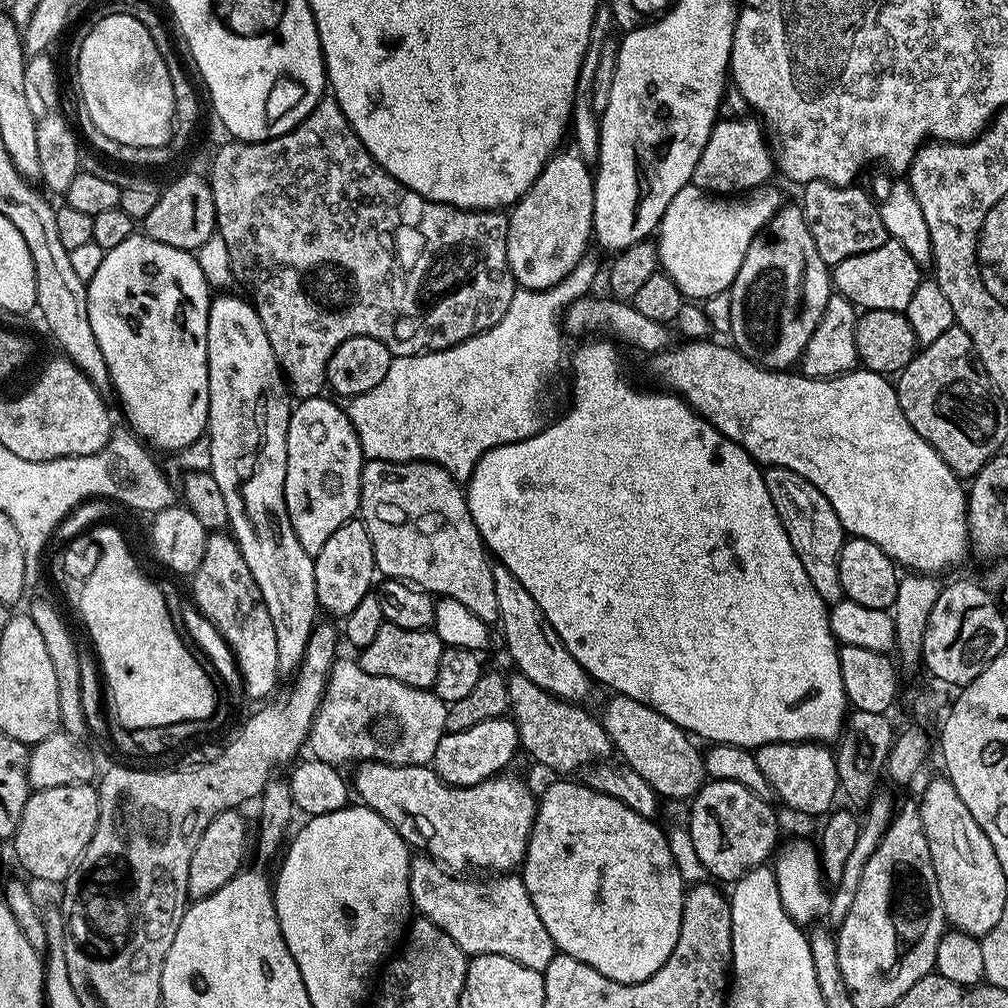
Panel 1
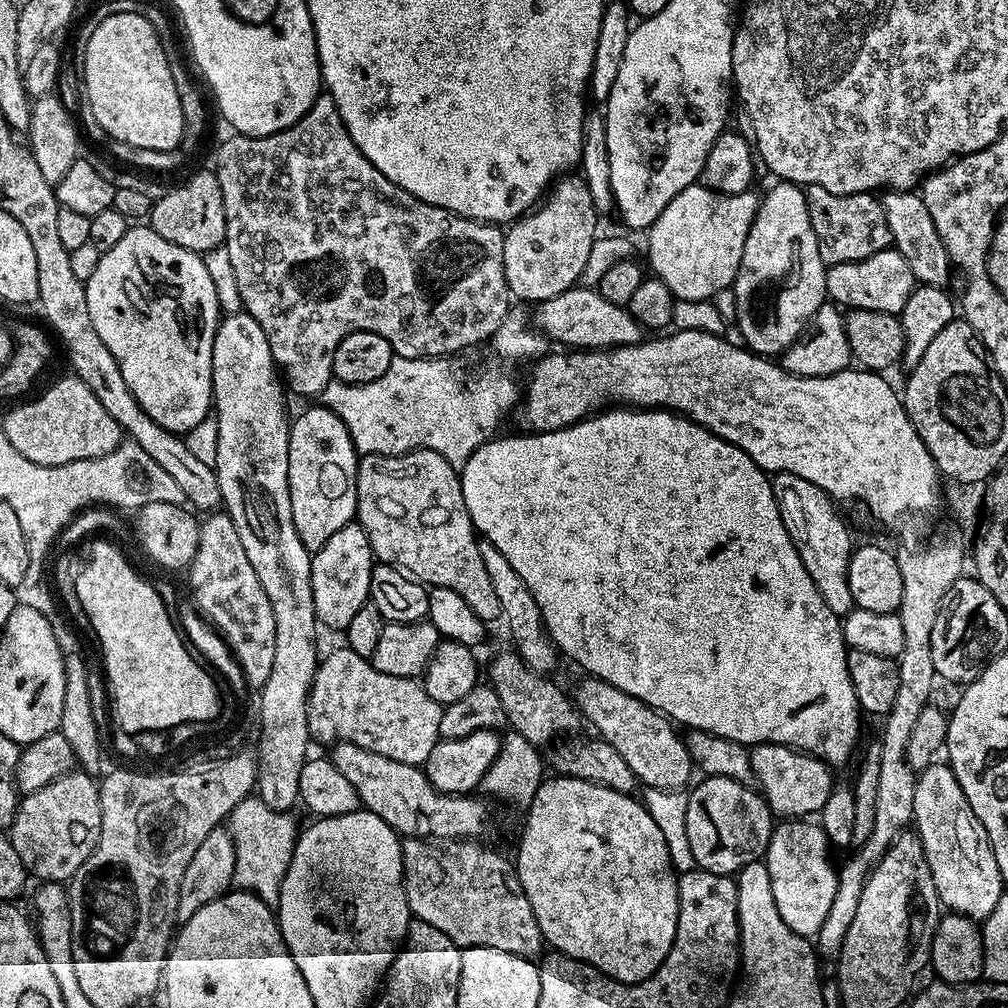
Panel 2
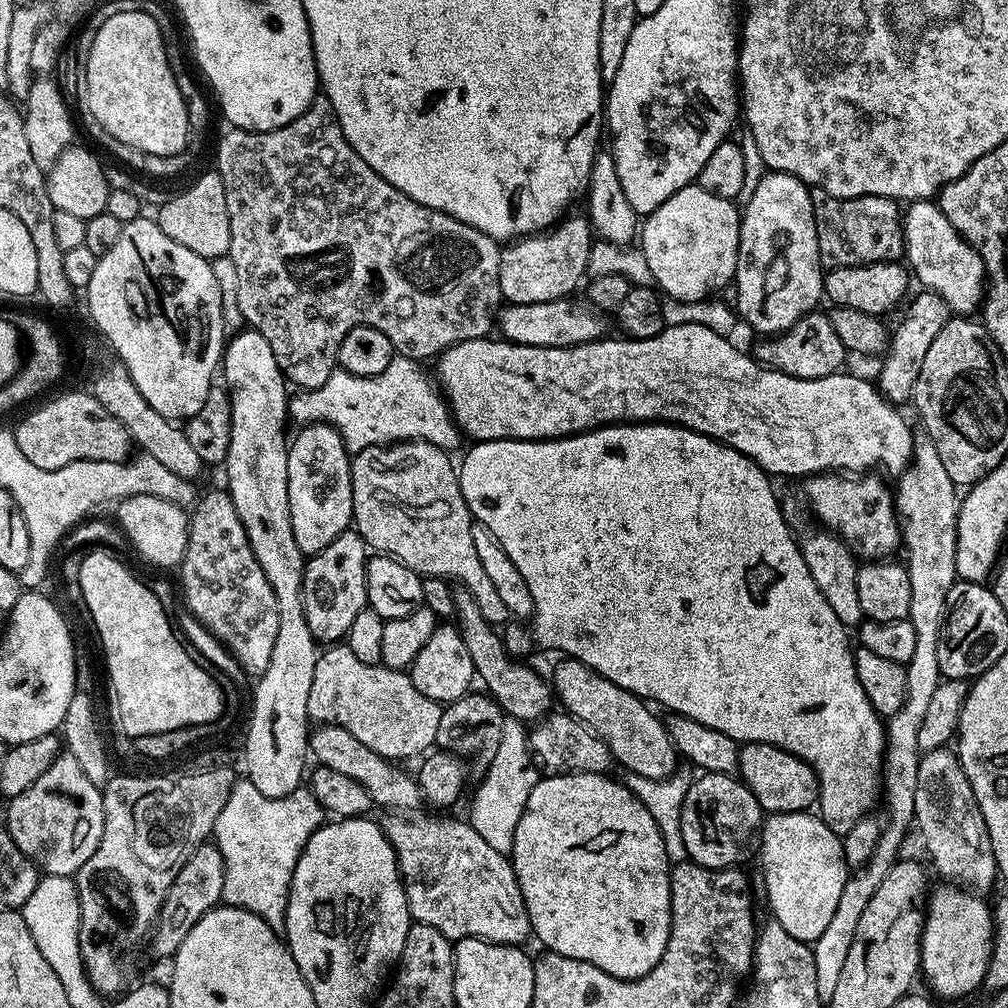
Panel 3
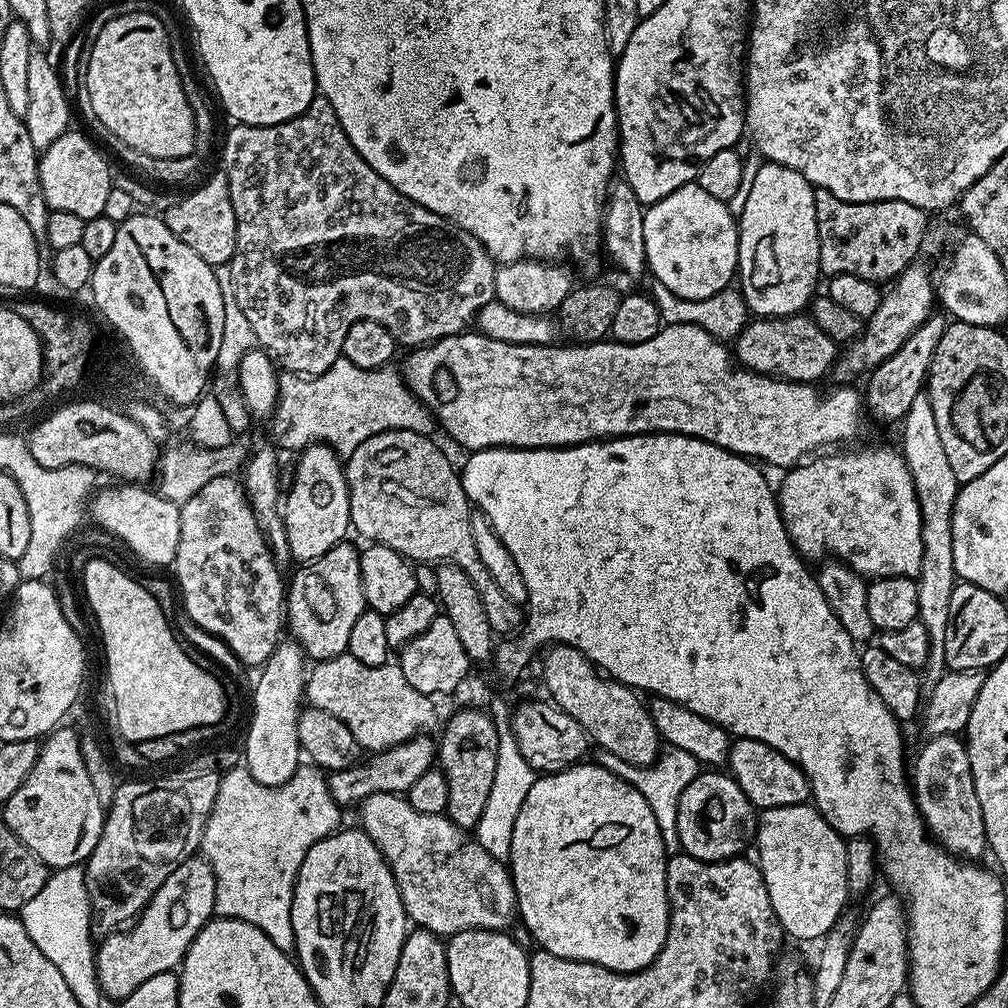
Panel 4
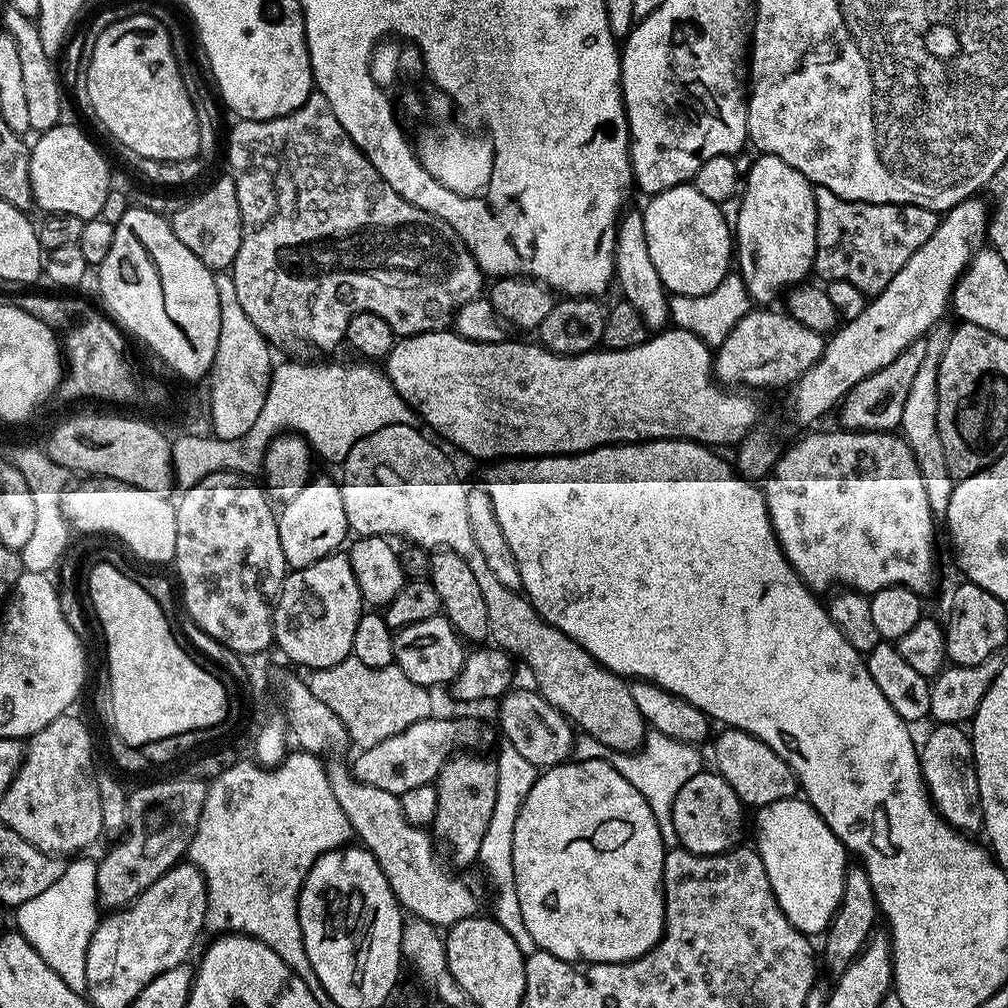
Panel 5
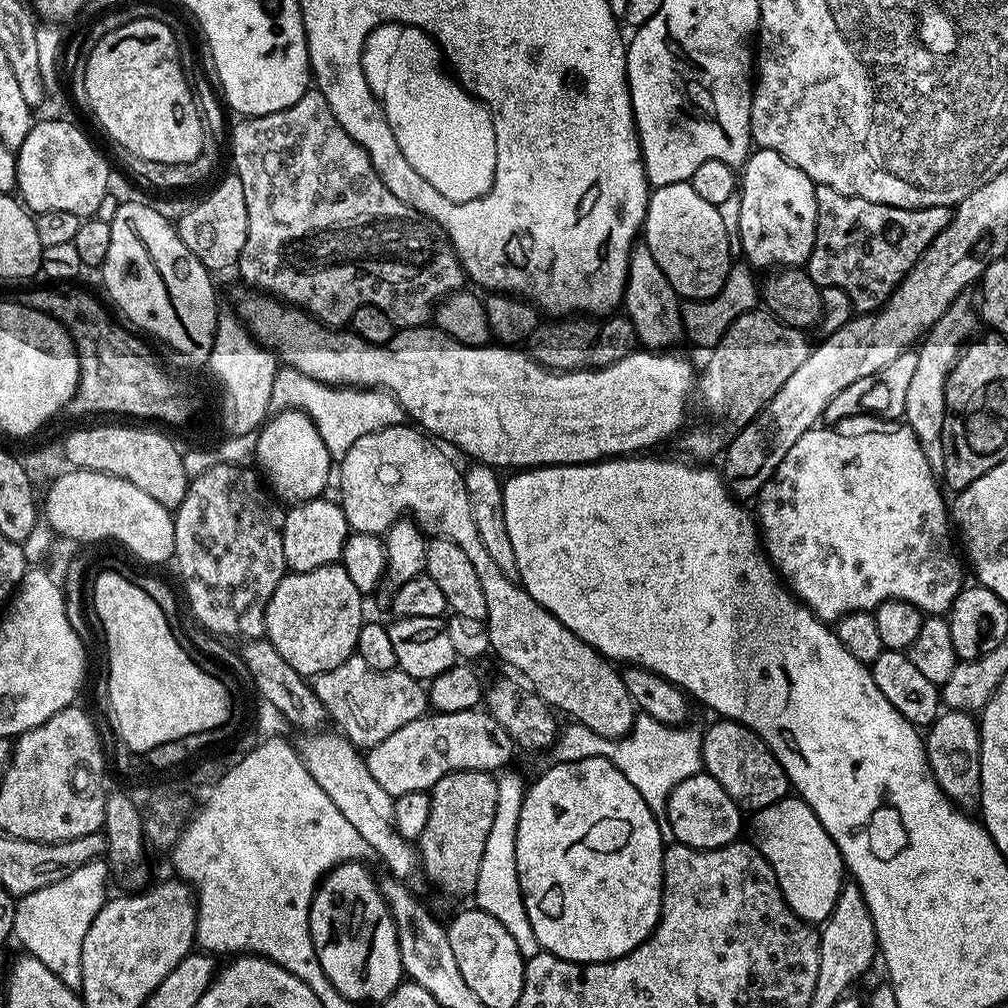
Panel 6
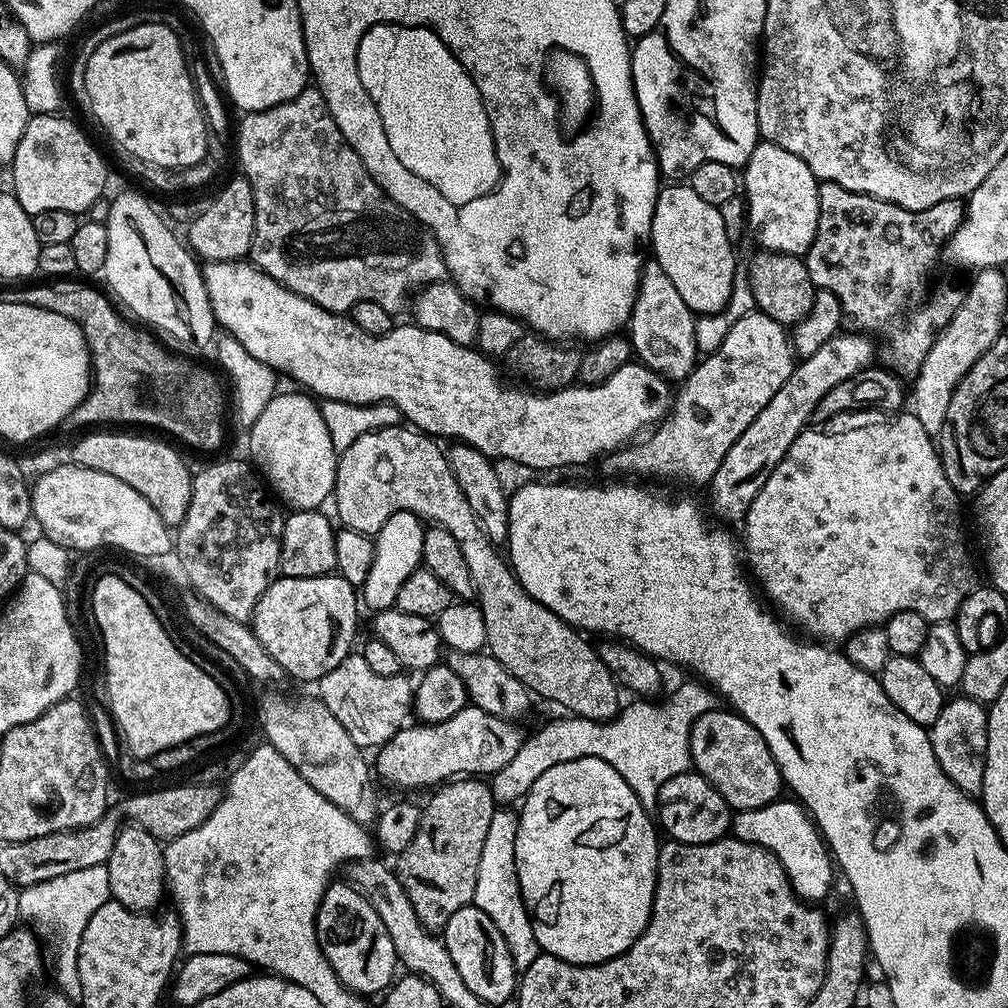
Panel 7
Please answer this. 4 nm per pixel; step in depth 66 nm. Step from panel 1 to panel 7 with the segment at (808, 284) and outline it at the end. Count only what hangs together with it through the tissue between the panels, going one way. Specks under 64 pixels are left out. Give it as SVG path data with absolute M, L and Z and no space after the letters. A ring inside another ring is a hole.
M767 142L757 143L754 154L742 169L742 196L748 199L748 224L761 249L803 257L814 242L818 230L818 194L816 175L790 150Z

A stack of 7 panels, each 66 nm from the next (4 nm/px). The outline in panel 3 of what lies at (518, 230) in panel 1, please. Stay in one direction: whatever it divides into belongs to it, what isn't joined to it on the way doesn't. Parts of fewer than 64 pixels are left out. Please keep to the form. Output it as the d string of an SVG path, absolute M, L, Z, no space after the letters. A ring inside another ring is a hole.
M585 216L563 219L552 229L529 234L513 241L502 251L499 260L499 288L507 303L556 301L569 297L585 277L589 250L594 243L591 223Z

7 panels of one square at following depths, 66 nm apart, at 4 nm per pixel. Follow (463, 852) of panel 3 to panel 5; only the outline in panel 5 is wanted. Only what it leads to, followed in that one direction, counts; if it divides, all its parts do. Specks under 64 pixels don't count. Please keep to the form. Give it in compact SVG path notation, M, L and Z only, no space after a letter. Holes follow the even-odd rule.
M364 784L364 790L366 790L366 796L339 796L338 806L342 806L346 818L350 818L350 826L355 839L368 849L368 853L374 854L376 864L382 866L382 874L386 874L385 881L390 882L392 895L400 903L401 909L417 919L435 924L444 930L466 918L477 915L481 911L479 894L462 877L455 876L455 874L460 874L449 867L443 855L440 857L436 853L435 846L437 847L437 845L434 843L433 837L425 829L411 824L406 818L406 814L402 814L400 797L390 794L386 790L378 790L378 786Z

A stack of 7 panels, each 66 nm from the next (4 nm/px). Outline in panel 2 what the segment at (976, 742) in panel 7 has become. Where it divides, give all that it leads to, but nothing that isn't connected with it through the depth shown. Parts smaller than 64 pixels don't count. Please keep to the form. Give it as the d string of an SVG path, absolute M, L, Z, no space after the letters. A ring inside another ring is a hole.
M933 762L916 777L914 831L922 842L930 874L934 874L941 905L949 913L983 922L994 906L998 906L998 898L1006 891L1006 881L1000 873L998 858L994 858L984 824L978 822L978 814L970 810L970 802L966 802L966 794L962 794L954 770L947 763L940 763Z

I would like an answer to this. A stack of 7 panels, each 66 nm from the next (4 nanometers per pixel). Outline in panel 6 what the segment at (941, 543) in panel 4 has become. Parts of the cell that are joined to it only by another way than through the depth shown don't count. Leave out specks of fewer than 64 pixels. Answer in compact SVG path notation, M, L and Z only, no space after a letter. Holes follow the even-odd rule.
M957 298L952 305L924 333L922 343L917 351L918 366L911 376L907 387L906 406L902 415L903 423L918 438L922 446L922 454L926 454L926 462L930 462L932 471L940 474L944 470L944 447L942 446L942 426L946 418L946 378L955 366L962 349L973 339L978 316L964 298Z

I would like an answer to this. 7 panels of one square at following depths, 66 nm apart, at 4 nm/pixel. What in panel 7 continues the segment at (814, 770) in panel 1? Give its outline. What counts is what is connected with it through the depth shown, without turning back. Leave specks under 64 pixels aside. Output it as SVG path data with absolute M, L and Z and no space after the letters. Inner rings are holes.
M713 710L694 722L690 734L692 768L715 786L733 810L745 812L773 804L782 796L778 762L774 762L774 754L770 754L766 738L754 730L752 723L735 710L727 711Z

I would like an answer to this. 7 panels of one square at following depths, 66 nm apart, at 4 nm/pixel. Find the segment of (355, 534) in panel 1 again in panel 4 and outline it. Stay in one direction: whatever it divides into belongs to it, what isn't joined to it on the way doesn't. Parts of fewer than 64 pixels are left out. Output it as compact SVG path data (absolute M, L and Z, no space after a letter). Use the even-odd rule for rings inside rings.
M341 542L326 550L322 558L305 563L286 588L286 628L309 661L319 662L345 655L350 629L366 607L360 573L359 547Z

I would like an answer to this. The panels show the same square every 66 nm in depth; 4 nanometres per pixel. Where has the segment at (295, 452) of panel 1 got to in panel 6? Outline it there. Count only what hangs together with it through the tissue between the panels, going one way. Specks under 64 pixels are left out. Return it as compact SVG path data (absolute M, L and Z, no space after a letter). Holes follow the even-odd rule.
M317 498L289 507L284 514L282 550L284 563L293 572L309 572L327 564L335 564L343 557L344 544L350 535L344 509L335 499Z

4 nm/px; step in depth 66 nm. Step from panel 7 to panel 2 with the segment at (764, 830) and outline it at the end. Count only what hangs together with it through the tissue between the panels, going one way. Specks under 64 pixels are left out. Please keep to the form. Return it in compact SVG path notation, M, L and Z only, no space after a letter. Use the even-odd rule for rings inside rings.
M788 818L773 827L766 853L770 887L774 889L774 902L778 905L778 914L782 914L782 922L799 936L815 938L834 903L838 868L835 863L832 865L828 851L828 835L819 823Z

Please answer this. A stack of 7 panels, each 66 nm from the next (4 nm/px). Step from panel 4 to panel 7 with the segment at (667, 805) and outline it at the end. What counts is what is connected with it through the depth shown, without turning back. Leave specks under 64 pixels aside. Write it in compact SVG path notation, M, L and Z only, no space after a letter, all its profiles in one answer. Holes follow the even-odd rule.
M692 678L689 684L678 685L676 693L665 704L654 704L658 702L648 698L636 698L632 700L633 704L625 703L610 720L591 720L571 714L561 715L561 720L552 720L545 728L538 729L533 736L529 735L524 744L518 746L518 754L514 754L514 758L510 758L510 762L506 762L502 770L492 773L490 777L492 797L496 799L497 805L515 805L523 801L534 786L534 782L538 782L538 778L542 778L542 774L546 774L550 766L558 766L562 762L574 762L578 758L602 758L602 762L614 766L614 770L618 770L618 774L626 778L626 786L634 790L638 802L642 802L644 808L655 809L658 790L662 790L662 786L666 786L670 778L692 768L690 754L692 727L698 718L702 718L702 714L713 711L715 704L712 703L715 700L718 700L718 696L713 689L699 679Z

